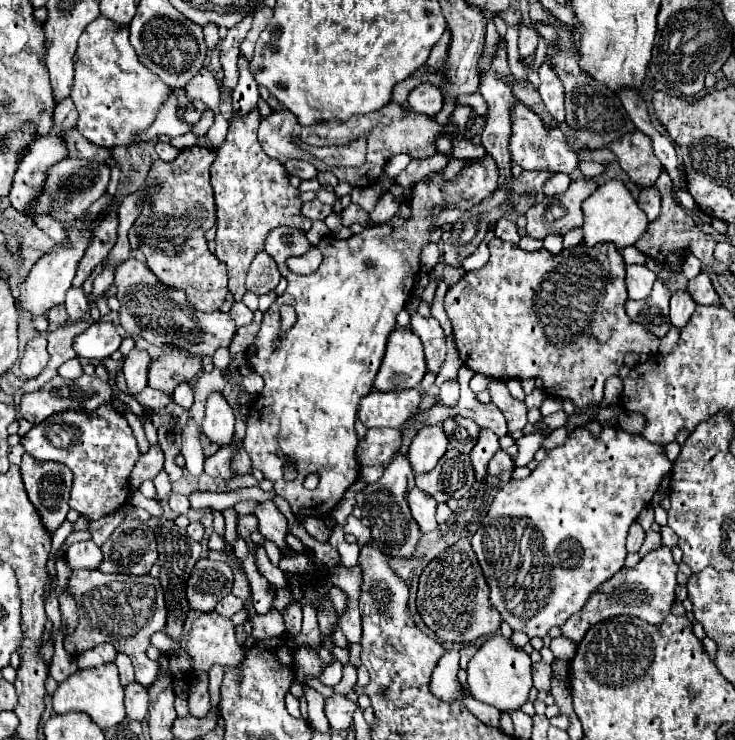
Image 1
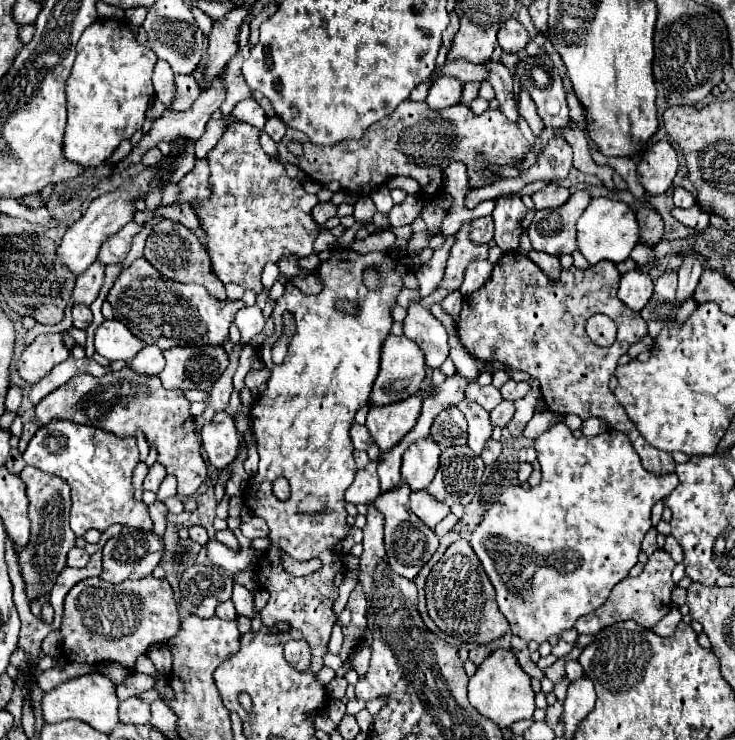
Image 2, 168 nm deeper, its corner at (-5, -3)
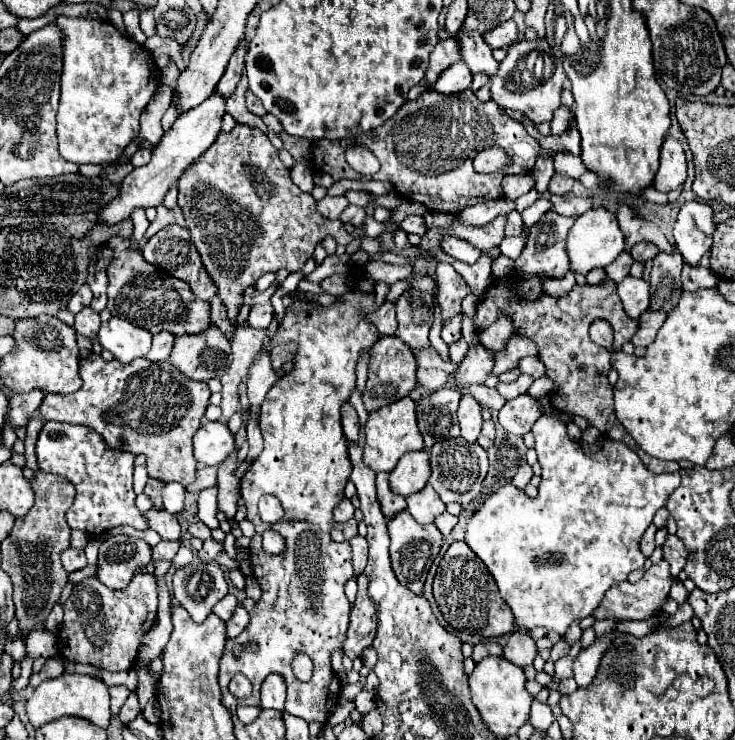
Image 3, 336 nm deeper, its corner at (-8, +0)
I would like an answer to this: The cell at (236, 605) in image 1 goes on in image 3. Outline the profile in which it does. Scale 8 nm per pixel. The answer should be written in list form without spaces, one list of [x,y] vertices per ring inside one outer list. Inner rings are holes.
[[[228,594],[226,598],[222,598],[222,600],[214,606],[214,610],[212,610],[212,612],[214,612],[220,620],[224,620],[224,622],[226,622],[226,620],[232,616],[232,612],[236,610],[236,606],[238,606],[238,600],[236,600],[232,594]]]

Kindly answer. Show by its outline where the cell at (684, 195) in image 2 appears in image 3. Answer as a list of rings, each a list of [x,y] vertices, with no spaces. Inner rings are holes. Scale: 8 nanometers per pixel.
[[[692,200],[680,208],[674,226],[674,240],[690,266],[698,266],[700,258],[710,250],[714,230],[714,208],[710,204]]]

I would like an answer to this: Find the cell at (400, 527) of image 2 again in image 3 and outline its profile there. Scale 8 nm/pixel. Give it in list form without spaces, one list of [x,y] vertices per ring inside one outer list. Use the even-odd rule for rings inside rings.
[[[404,510],[388,522],[388,532],[390,532],[390,560],[392,560],[392,568],[394,568],[398,582],[402,586],[410,588],[414,594],[422,596],[428,570],[430,570],[430,566],[442,546],[440,530],[434,524],[418,524],[410,516],[410,512]]]

